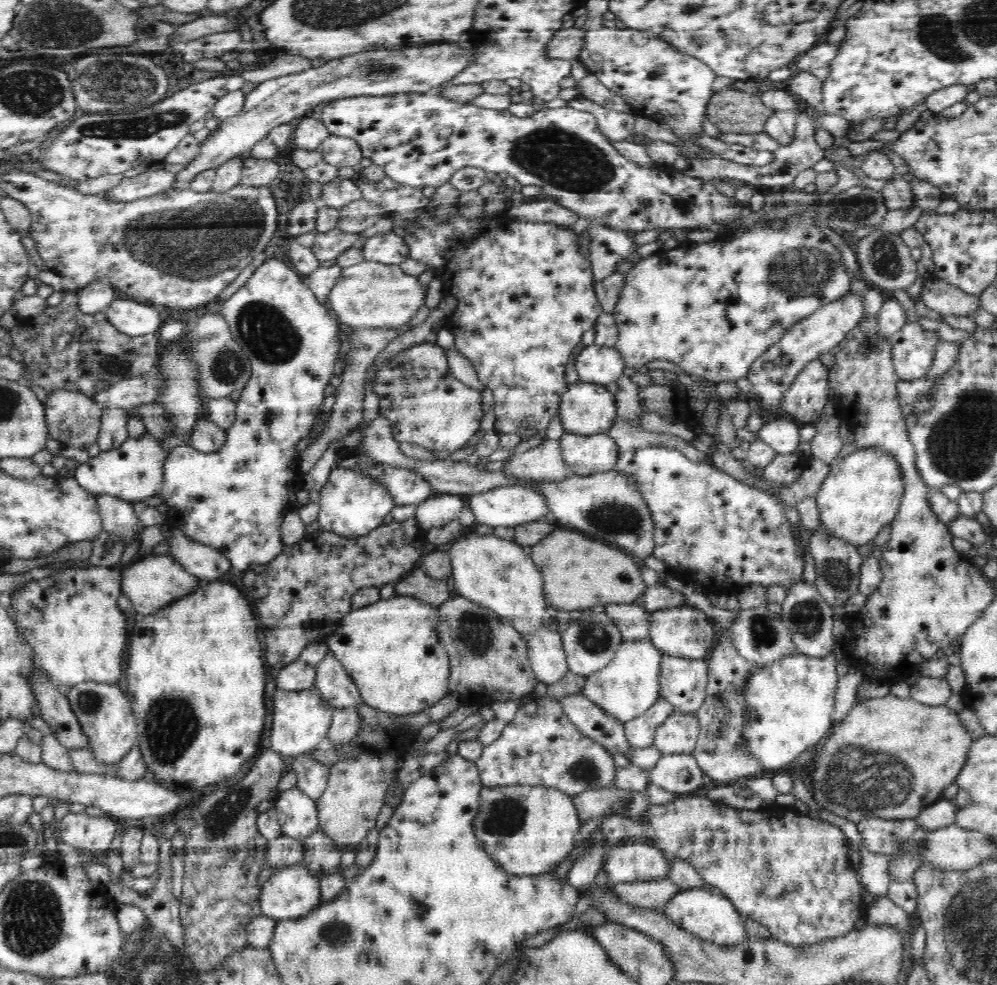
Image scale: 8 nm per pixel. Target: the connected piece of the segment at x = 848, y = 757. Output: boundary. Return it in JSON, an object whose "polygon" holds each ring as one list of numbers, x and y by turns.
{"polygon":[[890,693,883,697,862,701,854,705,848,716,836,724,830,735,818,747,818,754,815,759,816,770,812,774,813,804,823,810,832,812,832,814,836,814,836,816,840,816,840,818,846,818,846,820,850,820,854,824,858,824,860,820,870,816,884,820,915,818,924,808,942,798,944,790,955,783,964,763,968,760,968,752,970,752,973,742,972,735,960,723,958,714,950,711,948,706,944,704,942,706,928,706,927,704,920,704,910,697,900,699]]}

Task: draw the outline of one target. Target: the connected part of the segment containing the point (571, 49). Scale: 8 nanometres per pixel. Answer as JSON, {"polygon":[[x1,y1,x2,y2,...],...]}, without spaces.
{"polygon":[[573,27,556,31,554,38,548,43,546,54,552,60,572,60,580,56,586,30]]}

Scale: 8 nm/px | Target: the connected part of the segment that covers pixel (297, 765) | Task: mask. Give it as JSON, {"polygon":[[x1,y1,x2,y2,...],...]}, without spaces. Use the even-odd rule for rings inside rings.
{"polygon":[[306,752,289,760,290,769,297,777,297,788,312,800,319,799,326,791,329,768,313,758,313,754]]}

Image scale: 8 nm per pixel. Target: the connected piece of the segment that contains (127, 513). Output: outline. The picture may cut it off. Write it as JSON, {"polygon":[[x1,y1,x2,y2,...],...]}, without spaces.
{"polygon":[[97,495,97,510,104,531,124,537,126,545,137,538,141,523,133,506,125,500,108,495]]}

